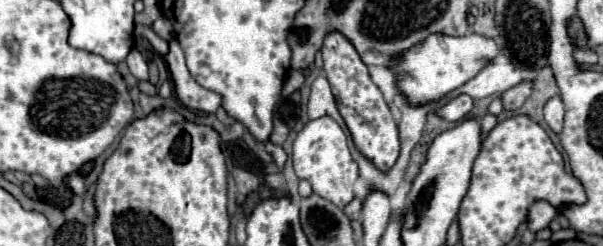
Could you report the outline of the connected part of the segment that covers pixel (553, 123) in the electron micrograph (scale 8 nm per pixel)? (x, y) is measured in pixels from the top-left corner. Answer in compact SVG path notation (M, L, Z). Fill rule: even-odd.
M552 97L546 105L544 105L544 119L550 125L550 129L554 133L562 131L562 121L564 121L564 105L560 97Z

